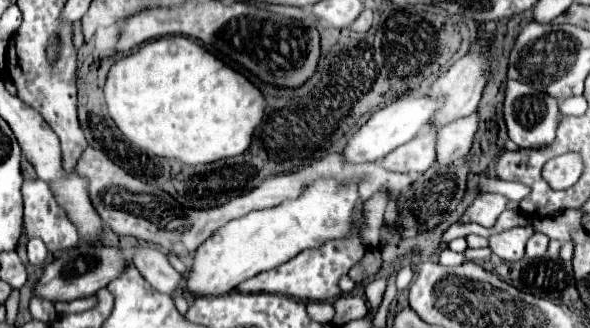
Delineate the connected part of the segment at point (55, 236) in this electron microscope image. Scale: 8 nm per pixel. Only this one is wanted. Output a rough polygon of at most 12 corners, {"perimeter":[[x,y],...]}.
{"perimeter":[[23,180],[25,234],[49,252],[79,244],[77,228],[43,180]]}

